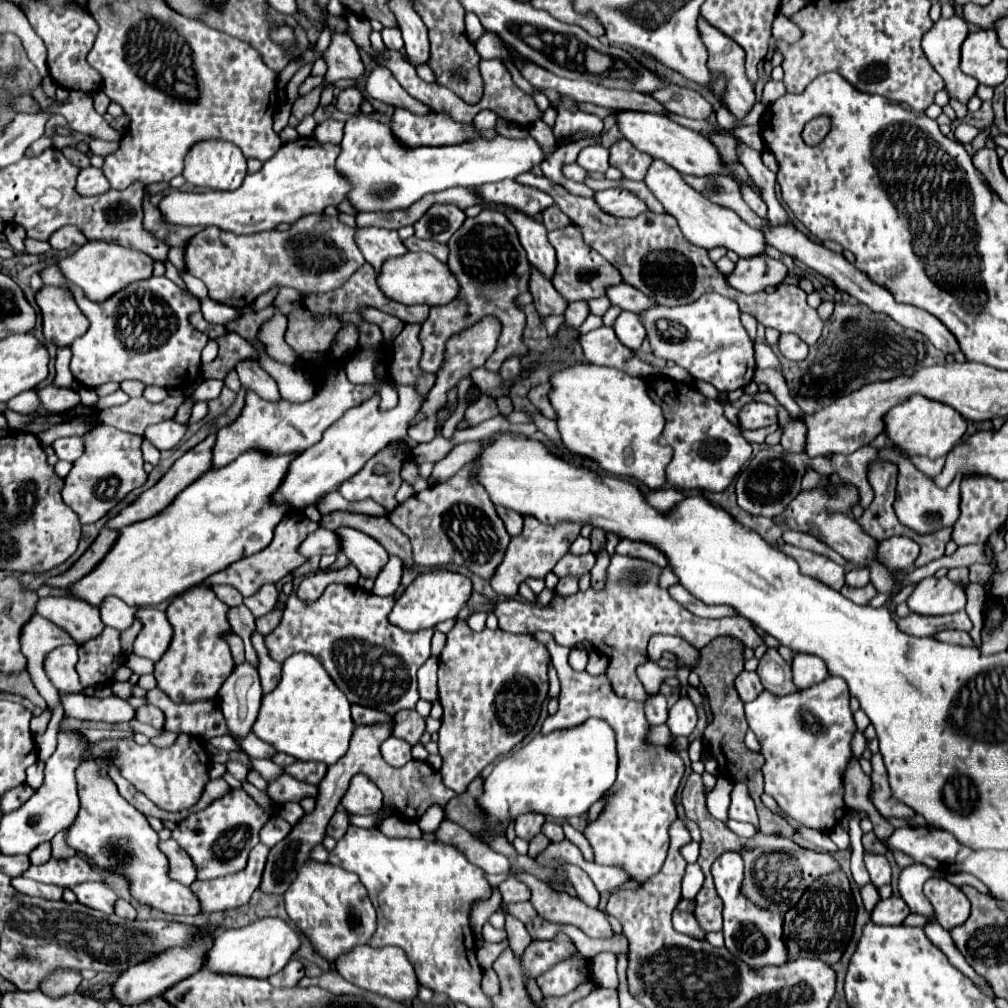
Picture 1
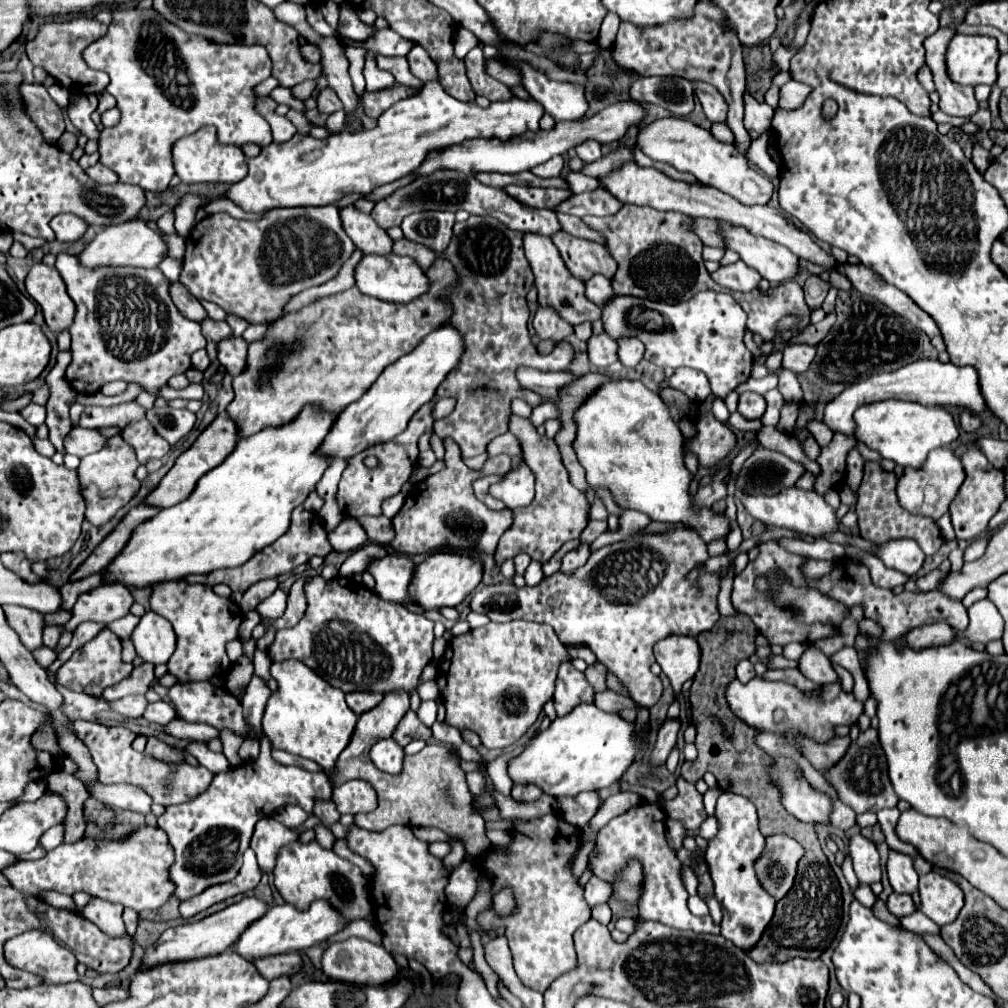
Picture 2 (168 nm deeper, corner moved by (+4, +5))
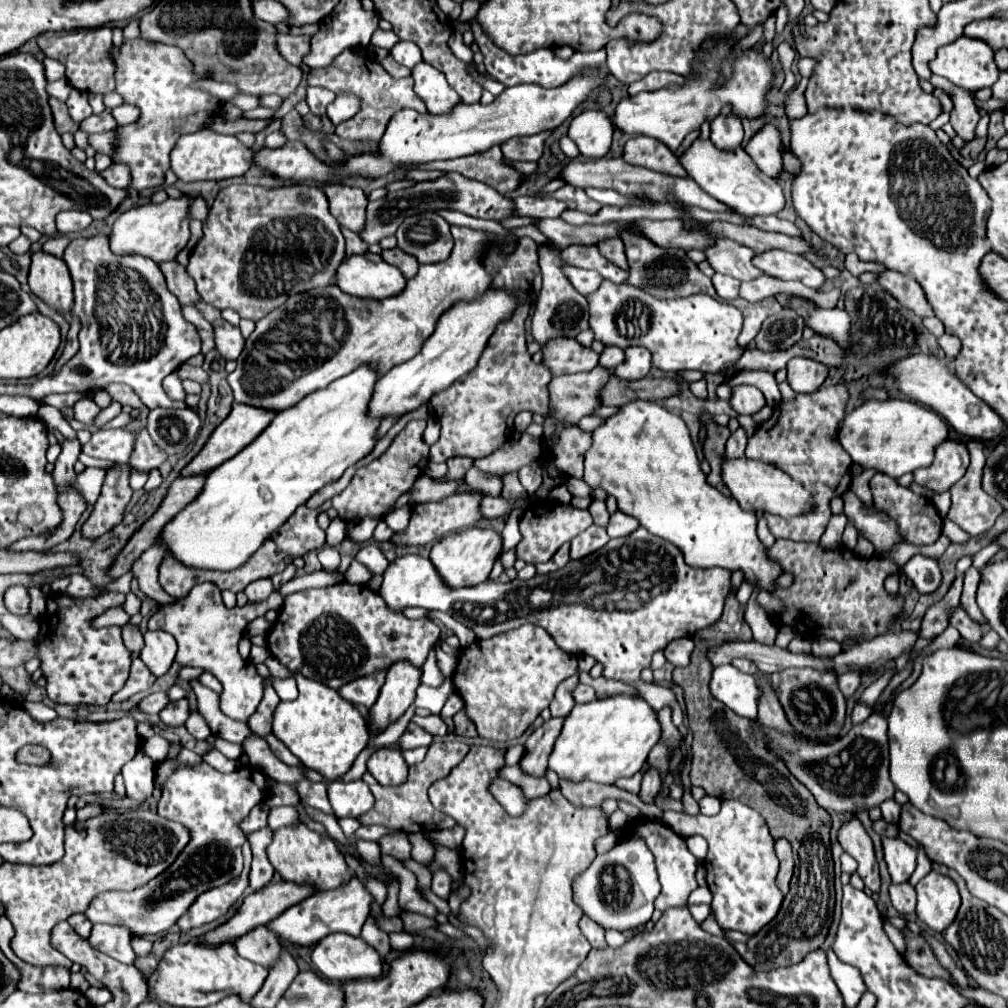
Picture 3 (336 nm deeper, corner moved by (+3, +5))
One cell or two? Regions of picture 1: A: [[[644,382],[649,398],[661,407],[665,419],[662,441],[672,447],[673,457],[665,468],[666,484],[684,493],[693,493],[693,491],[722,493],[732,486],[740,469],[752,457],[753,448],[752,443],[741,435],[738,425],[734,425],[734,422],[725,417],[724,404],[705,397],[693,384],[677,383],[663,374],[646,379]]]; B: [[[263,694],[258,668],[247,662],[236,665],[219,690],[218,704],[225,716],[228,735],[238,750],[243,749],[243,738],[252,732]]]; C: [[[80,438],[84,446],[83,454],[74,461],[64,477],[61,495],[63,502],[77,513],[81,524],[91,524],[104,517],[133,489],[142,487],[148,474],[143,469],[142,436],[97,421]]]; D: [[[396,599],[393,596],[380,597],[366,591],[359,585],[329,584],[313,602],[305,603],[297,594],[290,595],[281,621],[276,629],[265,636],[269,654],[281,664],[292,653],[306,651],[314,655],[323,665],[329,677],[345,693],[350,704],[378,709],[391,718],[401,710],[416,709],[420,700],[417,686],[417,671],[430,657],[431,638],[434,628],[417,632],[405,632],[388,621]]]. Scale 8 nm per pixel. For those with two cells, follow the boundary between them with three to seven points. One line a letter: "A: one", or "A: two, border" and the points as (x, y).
A: one
B: one
C: one
D: one

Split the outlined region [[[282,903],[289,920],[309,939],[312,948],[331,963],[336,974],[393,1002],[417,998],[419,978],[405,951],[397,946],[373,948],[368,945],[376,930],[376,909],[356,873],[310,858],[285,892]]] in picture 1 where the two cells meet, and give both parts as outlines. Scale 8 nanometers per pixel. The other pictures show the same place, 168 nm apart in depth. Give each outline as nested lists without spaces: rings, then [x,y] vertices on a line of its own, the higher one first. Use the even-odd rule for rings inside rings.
[[[308,859],[282,897],[282,903],[289,920],[331,965],[358,945],[368,945],[376,930],[376,909],[371,904],[365,885],[356,873],[329,862]]]
[[[358,945],[353,948],[352,952],[337,958],[332,967],[336,974],[341,975],[351,984],[358,985],[367,992],[385,997],[393,1002],[411,1001],[411,999],[417,998],[419,993],[419,978],[401,947],[373,948],[370,945]]]

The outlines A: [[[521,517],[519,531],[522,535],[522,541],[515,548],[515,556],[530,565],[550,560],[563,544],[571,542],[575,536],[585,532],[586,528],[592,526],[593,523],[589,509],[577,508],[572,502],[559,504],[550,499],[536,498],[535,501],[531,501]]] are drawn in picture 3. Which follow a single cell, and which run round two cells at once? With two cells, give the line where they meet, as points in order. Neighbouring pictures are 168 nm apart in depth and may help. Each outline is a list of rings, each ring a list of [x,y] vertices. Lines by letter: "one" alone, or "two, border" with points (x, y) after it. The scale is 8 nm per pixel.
A: one

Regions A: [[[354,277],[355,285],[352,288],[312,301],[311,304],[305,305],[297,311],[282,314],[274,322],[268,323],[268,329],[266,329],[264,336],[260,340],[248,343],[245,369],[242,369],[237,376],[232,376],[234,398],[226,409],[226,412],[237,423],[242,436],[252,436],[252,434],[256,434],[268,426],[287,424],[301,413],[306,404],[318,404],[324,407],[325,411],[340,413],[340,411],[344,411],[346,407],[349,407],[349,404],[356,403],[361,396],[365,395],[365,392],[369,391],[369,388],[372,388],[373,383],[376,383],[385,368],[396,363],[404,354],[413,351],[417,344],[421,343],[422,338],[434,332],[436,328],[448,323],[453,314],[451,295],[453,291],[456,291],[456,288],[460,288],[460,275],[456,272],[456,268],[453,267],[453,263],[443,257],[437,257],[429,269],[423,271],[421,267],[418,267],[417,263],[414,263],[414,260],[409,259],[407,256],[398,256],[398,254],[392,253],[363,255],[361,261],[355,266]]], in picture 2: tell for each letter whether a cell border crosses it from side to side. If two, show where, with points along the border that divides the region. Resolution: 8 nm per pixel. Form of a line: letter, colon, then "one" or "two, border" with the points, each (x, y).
A: two, border (426, 271), (427, 291), (407, 303), (385, 301), (367, 295), (355, 284)

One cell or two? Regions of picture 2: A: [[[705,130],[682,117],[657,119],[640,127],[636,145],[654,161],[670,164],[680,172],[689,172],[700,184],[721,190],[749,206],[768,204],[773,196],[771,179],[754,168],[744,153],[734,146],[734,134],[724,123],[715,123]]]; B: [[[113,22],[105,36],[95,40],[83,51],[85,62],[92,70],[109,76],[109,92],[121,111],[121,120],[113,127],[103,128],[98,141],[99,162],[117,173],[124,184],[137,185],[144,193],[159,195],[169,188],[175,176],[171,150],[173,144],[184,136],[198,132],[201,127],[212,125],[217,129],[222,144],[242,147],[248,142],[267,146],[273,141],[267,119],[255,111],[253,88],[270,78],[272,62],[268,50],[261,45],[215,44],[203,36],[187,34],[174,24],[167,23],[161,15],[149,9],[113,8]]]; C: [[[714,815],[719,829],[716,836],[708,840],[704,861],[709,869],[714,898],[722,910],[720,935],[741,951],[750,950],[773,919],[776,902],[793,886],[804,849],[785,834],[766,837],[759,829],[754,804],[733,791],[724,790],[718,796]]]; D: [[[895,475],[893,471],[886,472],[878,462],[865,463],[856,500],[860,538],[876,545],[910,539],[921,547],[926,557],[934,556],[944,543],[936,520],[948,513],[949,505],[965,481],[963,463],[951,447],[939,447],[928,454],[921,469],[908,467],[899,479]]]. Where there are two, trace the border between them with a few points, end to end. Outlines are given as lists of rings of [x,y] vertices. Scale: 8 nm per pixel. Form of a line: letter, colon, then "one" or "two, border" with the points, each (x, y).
A: two, border (710, 130), (721, 141), (732, 143)
B: one
C: two, border (766, 837), (765, 849), (755, 862), (754, 868), (760, 884), (777, 900)
D: two, border (898, 479), (895, 491), (898, 502), (910, 512), (927, 515), (935, 521)

